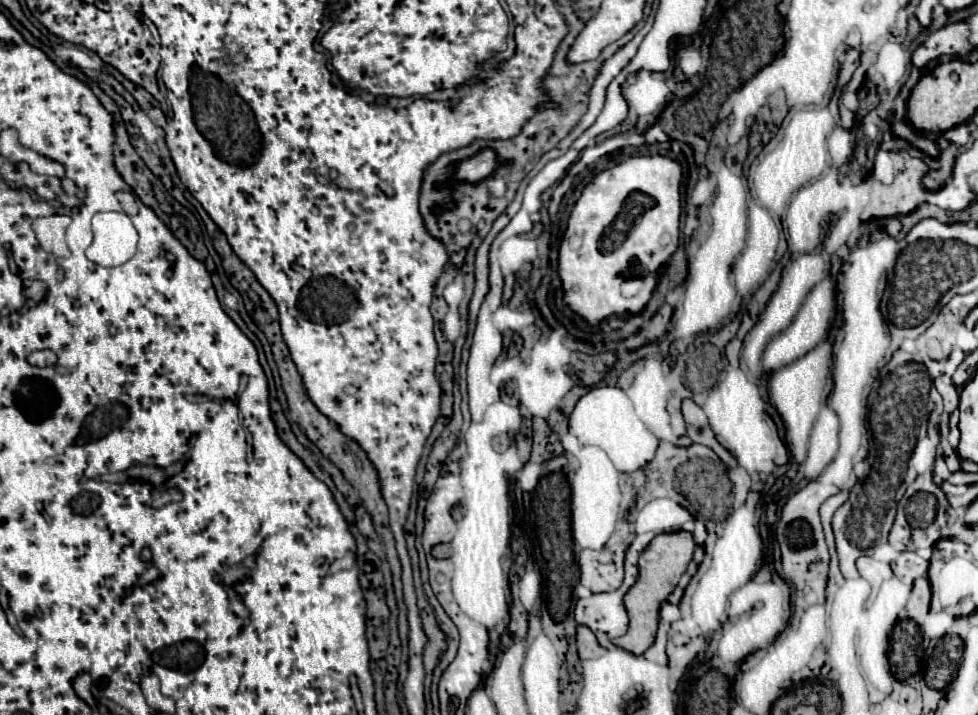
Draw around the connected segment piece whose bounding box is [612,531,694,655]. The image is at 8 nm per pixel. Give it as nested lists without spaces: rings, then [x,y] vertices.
[[[688,531],[660,533],[650,541],[650,545],[642,551],[642,555],[638,559],[638,579],[624,595],[624,607],[630,617],[628,633],[614,639],[612,641],[614,645],[618,645],[626,651],[632,651],[634,655],[644,653],[652,645],[652,639],[654,639],[654,633],[658,627],[660,603],[666,601],[666,597],[678,585],[682,573],[686,571],[686,567],[692,559],[692,551],[694,551],[694,539],[692,539],[692,533],[688,533]]]

